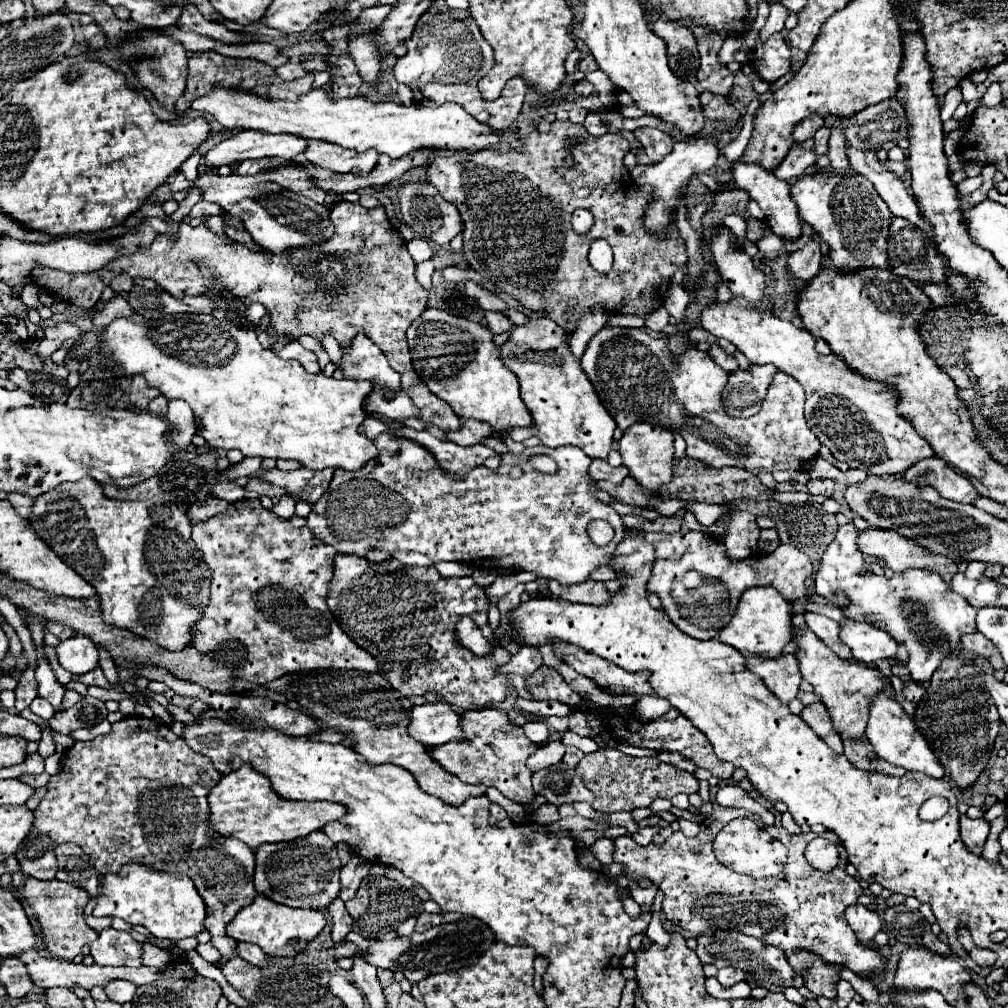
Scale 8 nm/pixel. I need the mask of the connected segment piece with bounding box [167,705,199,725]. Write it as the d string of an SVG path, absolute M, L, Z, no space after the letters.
M169 705L167 707L167 711L177 719L177 721L181 721L181 723L185 723L185 725L195 725L199 719L195 717L195 715L191 715L187 709L183 709L183 707L175 707L175 705Z

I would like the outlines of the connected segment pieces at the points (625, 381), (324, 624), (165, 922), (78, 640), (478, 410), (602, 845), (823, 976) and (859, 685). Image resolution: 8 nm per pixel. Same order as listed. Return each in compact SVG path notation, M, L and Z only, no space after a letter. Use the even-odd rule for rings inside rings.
M607 323L587 343L581 367L619 431L643 421L661 425L679 433L687 443L685 455L703 461L707 467L733 465L751 473L757 473L757 469L799 469L801 463L819 453L821 443L811 433L803 413L803 387L781 371L773 377L759 413L749 419L733 419L725 415L721 405L721 389L729 373L717 367L709 353L695 349L691 343L685 345L683 353L671 353L665 333L653 335L647 327L633 329Z
M241 499L229 505L223 513L209 521L193 521L193 541L203 553L203 561L211 569L209 603L203 609L201 619L193 625L193 647L199 653L211 653L221 645L235 641L245 647L245 663L237 669L235 679L245 679L257 685L269 683L285 673L311 671L311 669L361 669L367 673L387 671L389 663L377 661L371 653L359 647L339 627L333 613L327 607L327 583L333 575L335 549L329 549L323 541L317 541L307 527L293 527L291 521L279 519L273 511L259 505L259 499Z
M127 863L119 873L109 873L103 877L101 897L93 909L93 915L121 917L131 925L147 927L151 935L159 939L179 941L185 937L197 937L205 929L203 921L207 917L207 907L187 875L153 871L139 863Z
M73 635L65 641L59 641L55 645L55 651L57 651L59 663L73 675L81 675L95 669L99 661L95 643L83 635Z
M427 307L409 327L407 331L407 339L409 339L409 351L411 351L411 359L413 359L413 369L417 371L417 375L421 377L421 381L429 387L429 391L433 395L437 395L439 399L447 401L453 409L453 413L457 417L463 419L477 419L487 423L493 431L503 433L511 427L533 427L533 417L529 413L529 409L525 407L525 403L519 397L519 383L517 383L517 375L511 373L509 369L505 369L505 365L501 363L499 357L499 349L493 343L493 333L479 325L473 323L469 319L463 317L455 317L447 311L441 309L431 309ZM439 349L469 349L463 353L449 353L449 355L439 355Z
M607 837L597 839L597 841L591 845L591 851L595 853L595 857L597 857L603 865L611 865L611 863L613 863L613 841L611 841L611 839L607 839Z
M805 953L799 957L797 971L805 979L805 987L813 995L823 995L829 999L835 999L835 985L839 981L839 967L837 965L825 965L823 961L817 961L811 953Z
M795 631L795 641L799 645L797 649L797 661L801 667L801 675L805 681L809 681L815 689L815 693L821 697L823 705L827 707L833 727L837 729L839 737L845 739L861 739L865 735L867 717L869 717L869 697L873 693L879 693L885 689L885 677L879 671L849 663L845 659L839 659L823 641L815 637L813 631Z

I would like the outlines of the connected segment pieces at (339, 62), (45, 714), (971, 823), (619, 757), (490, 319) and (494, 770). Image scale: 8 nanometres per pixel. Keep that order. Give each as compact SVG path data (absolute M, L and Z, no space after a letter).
M337 57L331 63L331 71L333 71L333 87L331 87L331 95L335 99L341 97L357 97L359 95L359 87L361 87L361 77L357 73L357 67L353 65L351 57Z
M35 697L33 703L29 705L29 709L31 709L35 715L39 715L39 717L43 717L43 719L47 719L47 721L53 717L53 707L51 707L49 701L43 699L43 697Z
M961 815L959 819L959 831L961 841L973 855L981 855L985 839L989 835L989 823L985 819L971 819L967 815Z
M599 749L587 753L575 771L581 775L585 785L595 793L593 809L601 813L611 811L633 811L637 807L649 807L655 799L671 799L677 793L697 793L697 779L673 765L661 763L657 757L629 757L617 749Z
M485 311L485 321L493 333L505 333L513 325L503 311Z
M495 709L465 711L461 715L461 727L465 729L465 743L449 741L437 749L429 749L433 759L439 761L443 769L457 775L463 783L483 783L487 787L495 787L515 803L533 801L535 793L531 787L531 771L525 767L525 761L531 753L537 751L537 745L523 735L523 729L511 725L507 713Z

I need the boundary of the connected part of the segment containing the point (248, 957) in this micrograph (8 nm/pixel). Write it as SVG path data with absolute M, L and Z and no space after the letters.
M237 943L237 953L245 961L249 961L251 965L257 965L257 967L269 965L269 955L265 955L257 945L241 945L241 943Z

